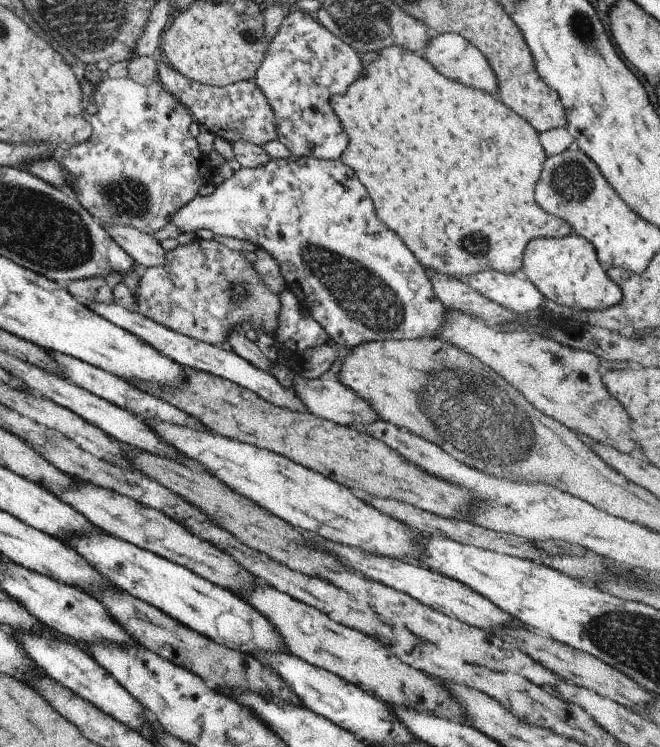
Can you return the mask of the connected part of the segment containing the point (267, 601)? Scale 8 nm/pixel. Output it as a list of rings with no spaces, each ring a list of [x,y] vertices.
[[[255,579],[253,587],[240,591],[237,596],[247,601],[269,621],[288,654],[335,674],[385,705],[413,708],[415,712],[430,713],[447,720],[455,720],[459,724],[465,723],[461,706],[437,680],[403,663],[398,654],[390,653],[388,647],[373,637],[366,636],[357,629],[345,628],[324,612],[292,599],[261,580]]]

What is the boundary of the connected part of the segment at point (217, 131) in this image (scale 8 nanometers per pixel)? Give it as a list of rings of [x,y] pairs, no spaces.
[[[164,60],[156,68],[157,81],[188,110],[194,122],[205,126],[207,132],[215,137],[230,143],[243,141],[260,147],[266,142],[278,140],[275,115],[253,80],[234,82],[222,87],[209,86],[179,74]]]

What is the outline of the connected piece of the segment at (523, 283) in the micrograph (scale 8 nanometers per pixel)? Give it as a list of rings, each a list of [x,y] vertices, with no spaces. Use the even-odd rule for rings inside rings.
[[[493,269],[474,272],[466,279],[473,290],[518,315],[536,313],[544,296],[521,272],[505,274]]]

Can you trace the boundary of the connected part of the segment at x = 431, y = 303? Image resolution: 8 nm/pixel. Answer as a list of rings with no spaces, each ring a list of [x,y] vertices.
[[[289,155],[284,159],[269,159],[260,167],[241,167],[236,170],[229,179],[215,186],[214,191],[208,196],[197,195],[187,204],[184,204],[172,217],[169,223],[173,223],[180,232],[193,233],[199,229],[210,230],[213,234],[231,236],[243,242],[251,242],[252,247],[257,246],[265,250],[280,268],[280,274],[287,288],[293,288],[291,292],[297,296],[298,304],[309,316],[319,323],[333,344],[343,344],[349,349],[357,345],[371,341],[390,341],[399,339],[433,339],[440,332],[444,323],[447,310],[433,294],[430,280],[425,274],[420,262],[415,255],[405,246],[405,243],[389,230],[375,212],[372,198],[366,188],[360,183],[355,172],[340,159],[323,160],[313,157],[296,157]]]

